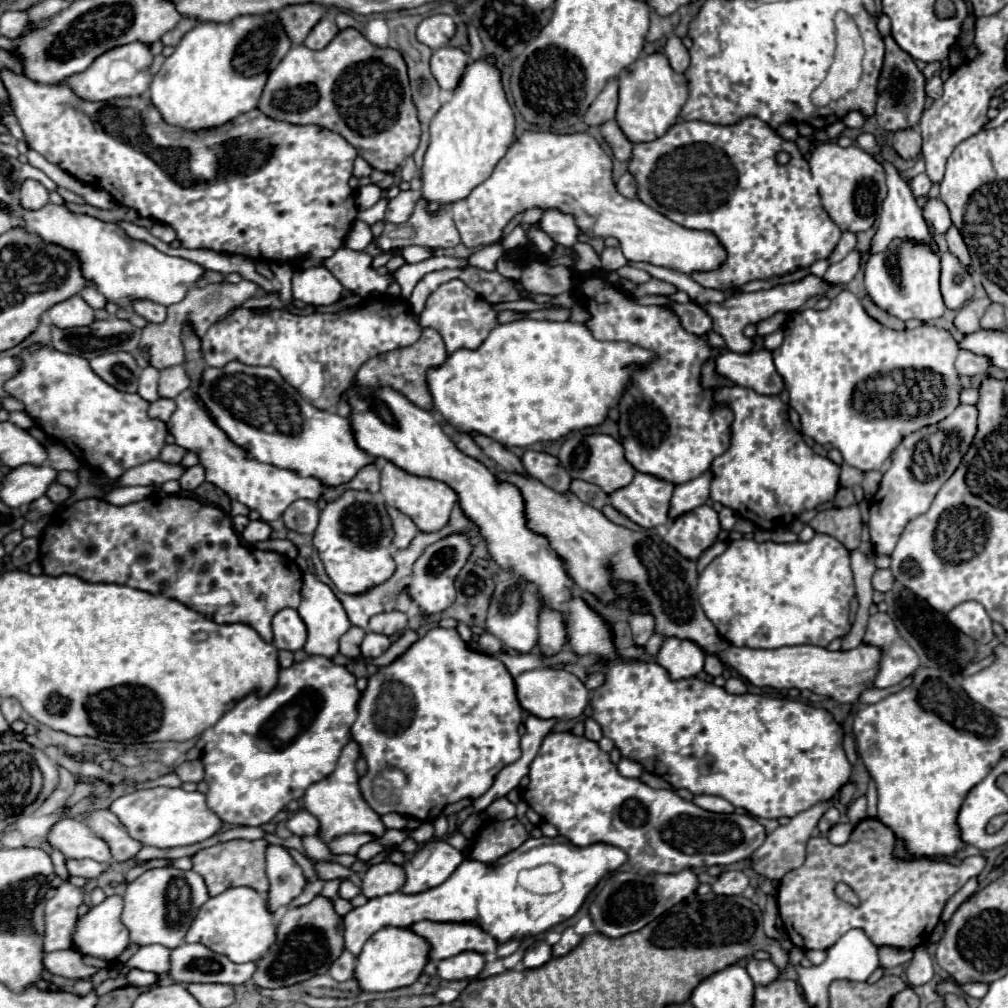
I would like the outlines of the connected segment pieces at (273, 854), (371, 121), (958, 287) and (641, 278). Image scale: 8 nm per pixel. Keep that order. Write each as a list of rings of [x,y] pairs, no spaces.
[[[269,846],[267,852],[267,876],[271,888],[267,892],[267,906],[275,912],[279,906],[287,906],[295,896],[301,894],[307,880],[301,866],[291,858],[287,848]]]
[[[355,28],[339,30],[323,50],[311,50],[303,44],[291,46],[281,64],[269,74],[257,108],[273,120],[301,126],[317,124],[341,134],[363,154],[371,168],[381,172],[397,170],[419,146],[421,124],[401,52],[371,44]]]
[[[951,252],[941,254],[941,294],[949,310],[957,310],[973,298],[973,276]]]
[[[626,265],[620,268],[617,273],[621,277],[626,278],[637,284],[647,282],[651,279],[651,276],[647,272],[637,269],[631,265]]]

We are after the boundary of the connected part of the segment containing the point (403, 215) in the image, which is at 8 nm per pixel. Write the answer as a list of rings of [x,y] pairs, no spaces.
[[[401,190],[393,200],[389,200],[387,210],[385,210],[385,222],[393,222],[393,224],[401,224],[405,220],[409,220],[415,204],[417,204],[419,196],[413,190]]]

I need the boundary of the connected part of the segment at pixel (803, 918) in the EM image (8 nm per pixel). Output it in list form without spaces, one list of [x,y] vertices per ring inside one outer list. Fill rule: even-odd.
[[[865,818],[861,820],[849,842],[843,846],[829,844],[825,836],[811,838],[807,842],[807,858],[805,864],[797,870],[787,872],[781,878],[781,886],[777,892],[777,906],[779,906],[779,916],[783,920],[783,928],[789,934],[791,942],[799,948],[805,950],[827,950],[833,946],[847,930],[859,928],[863,930],[873,944],[881,946],[895,946],[895,948],[905,948],[905,950],[915,950],[917,946],[925,944],[933,932],[933,928],[939,924],[941,910],[945,902],[971,878],[977,876],[985,864],[985,856],[971,856],[965,858],[959,866],[953,866],[943,860],[929,860],[929,858],[919,858],[919,860],[899,860],[893,858],[893,846],[895,846],[895,834],[881,824],[877,818]],[[837,882],[845,882],[861,900],[861,906],[855,908],[847,904],[845,900],[837,898],[833,888]]]

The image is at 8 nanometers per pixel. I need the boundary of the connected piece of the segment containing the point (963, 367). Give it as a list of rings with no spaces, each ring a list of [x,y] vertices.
[[[959,350],[957,360],[955,360],[955,368],[957,368],[959,376],[987,376],[991,366],[993,364],[991,364],[989,356],[977,356],[977,354],[965,352],[965,350]]]

